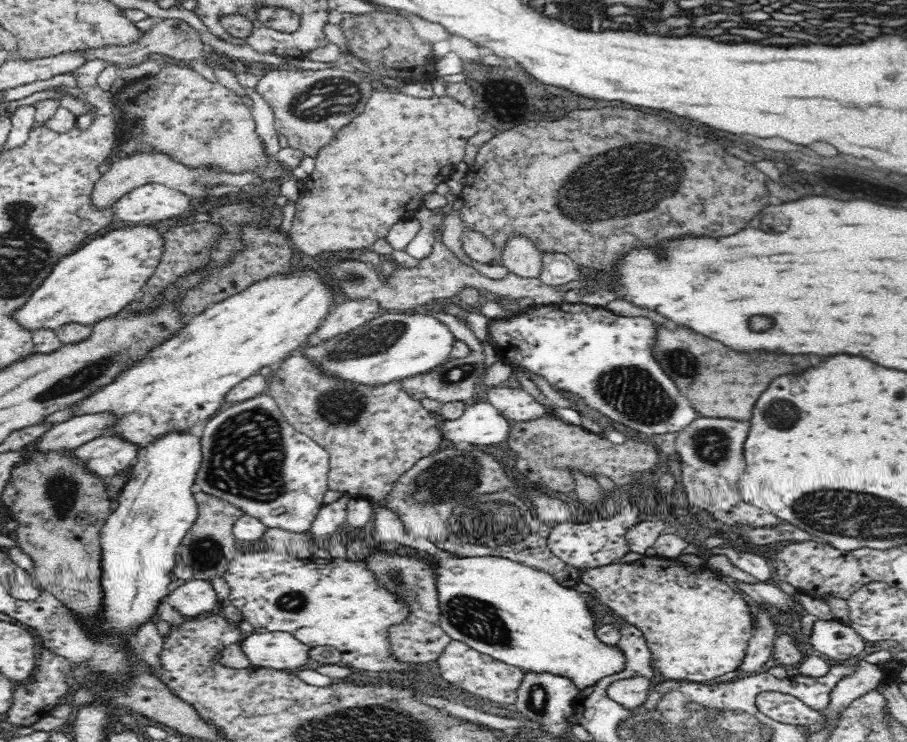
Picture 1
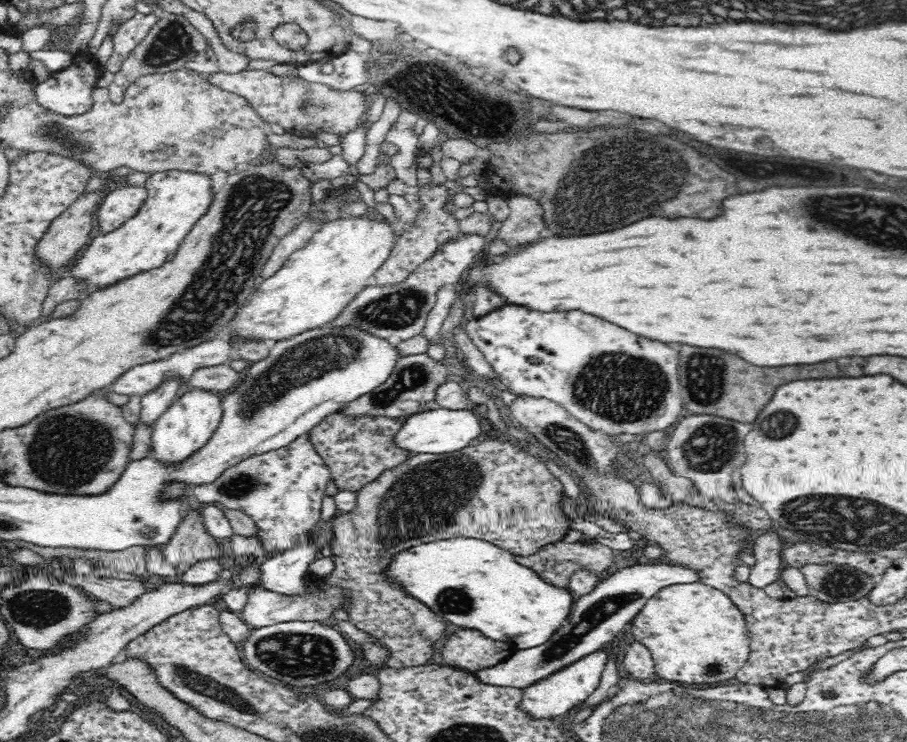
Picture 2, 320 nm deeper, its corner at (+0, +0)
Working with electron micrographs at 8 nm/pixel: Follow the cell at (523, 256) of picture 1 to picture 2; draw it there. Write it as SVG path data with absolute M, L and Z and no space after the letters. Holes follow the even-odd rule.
M513 195L506 198L510 207L510 216L498 230L498 240L506 242L510 248L530 246L540 240L544 224L540 222L540 206L529 196Z

